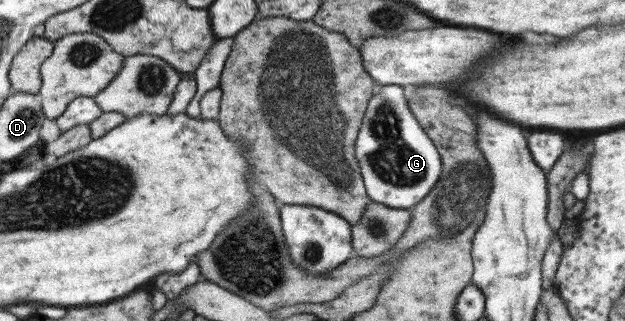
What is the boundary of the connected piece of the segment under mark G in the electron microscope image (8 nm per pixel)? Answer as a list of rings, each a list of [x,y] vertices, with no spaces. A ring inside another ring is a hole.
[[[381,85],[363,113],[354,143],[356,163],[369,200],[390,209],[411,209],[435,186],[441,172],[439,153],[409,110],[402,86]]]

